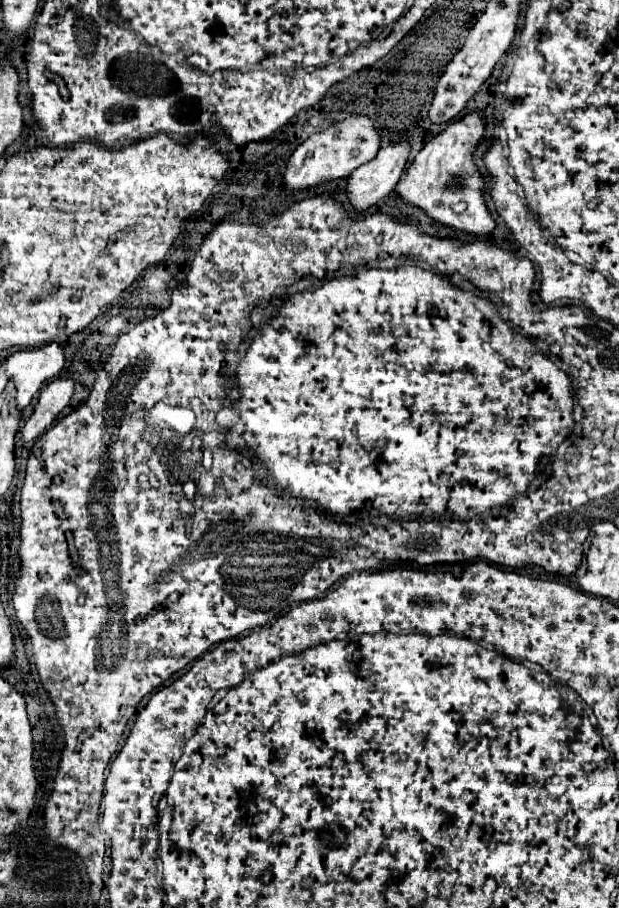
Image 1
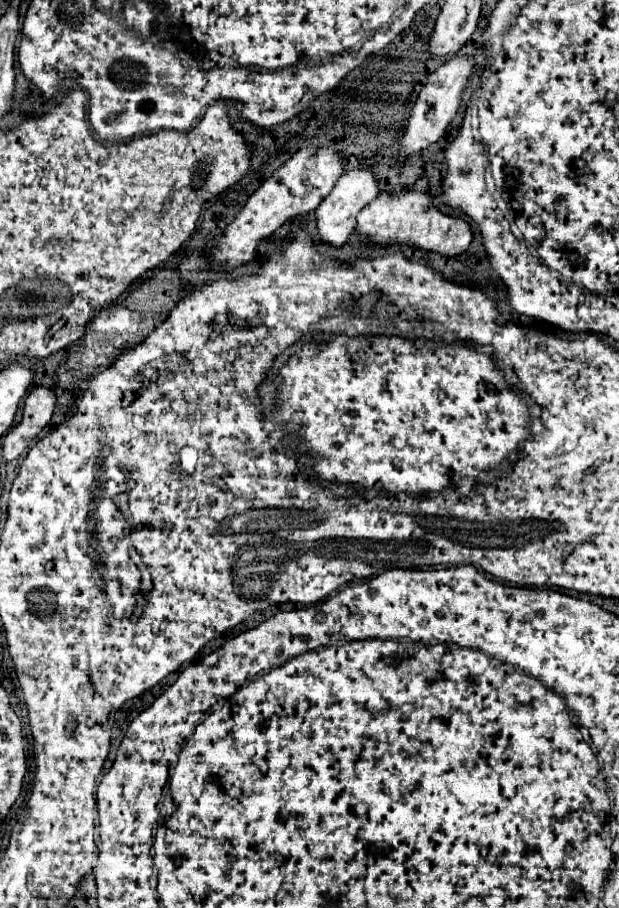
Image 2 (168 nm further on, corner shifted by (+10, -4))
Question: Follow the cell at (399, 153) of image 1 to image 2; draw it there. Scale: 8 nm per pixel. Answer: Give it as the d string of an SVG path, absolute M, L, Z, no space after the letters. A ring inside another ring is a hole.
M357 168L357 170L349 170L345 172L337 184L333 186L333 190L325 196L325 200L319 204L319 208L315 210L315 218L317 218L317 230L321 236L321 242L333 246L333 248L341 248L349 236L355 230L355 218L357 214L379 196L379 182L373 174L371 168Z

